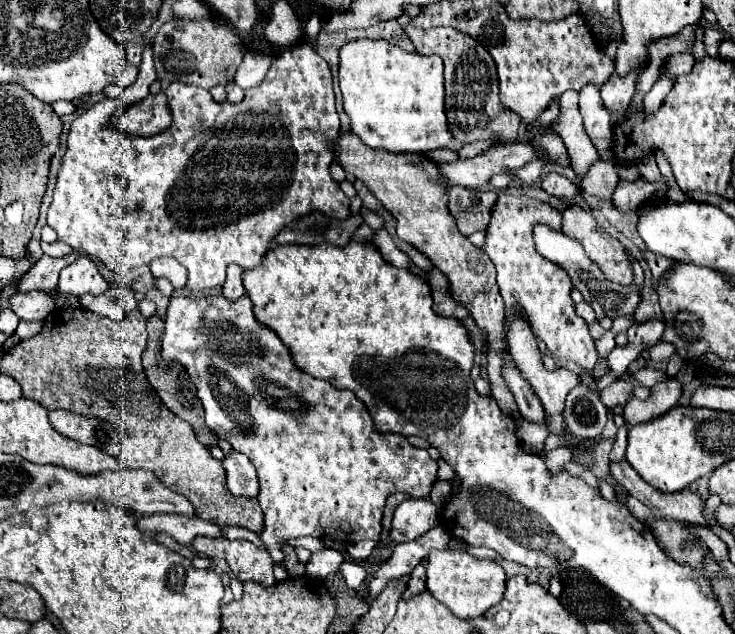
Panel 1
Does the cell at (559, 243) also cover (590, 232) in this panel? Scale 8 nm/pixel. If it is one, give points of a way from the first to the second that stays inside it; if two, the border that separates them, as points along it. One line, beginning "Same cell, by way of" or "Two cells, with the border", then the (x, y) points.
Two cells, with the border (563, 232), (568, 237), (579, 241), (580, 245), (584, 248), (584, 253), (602, 270), (604, 277), (608, 281), (614, 282)

